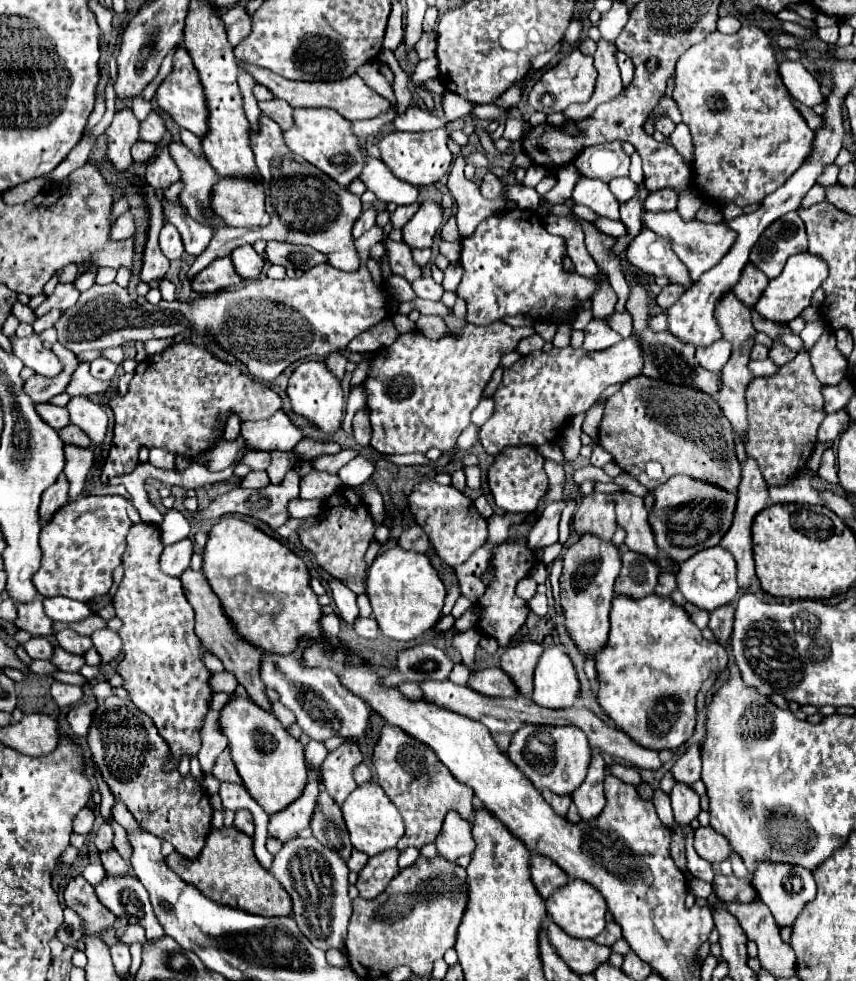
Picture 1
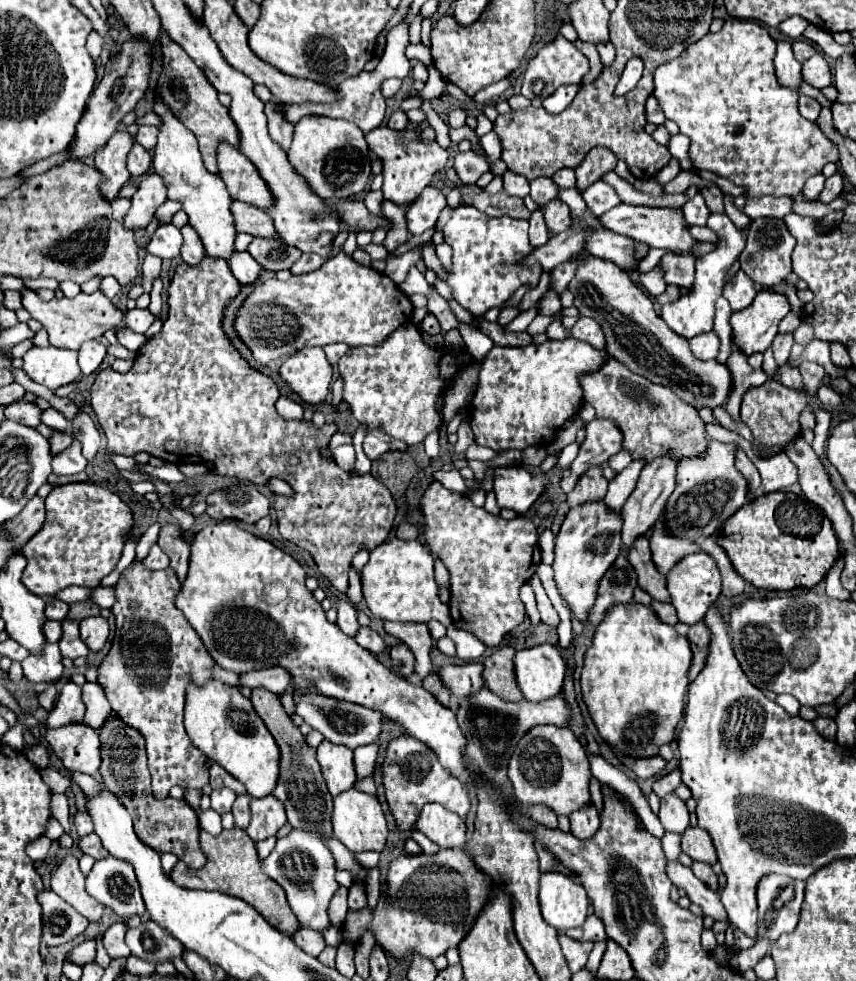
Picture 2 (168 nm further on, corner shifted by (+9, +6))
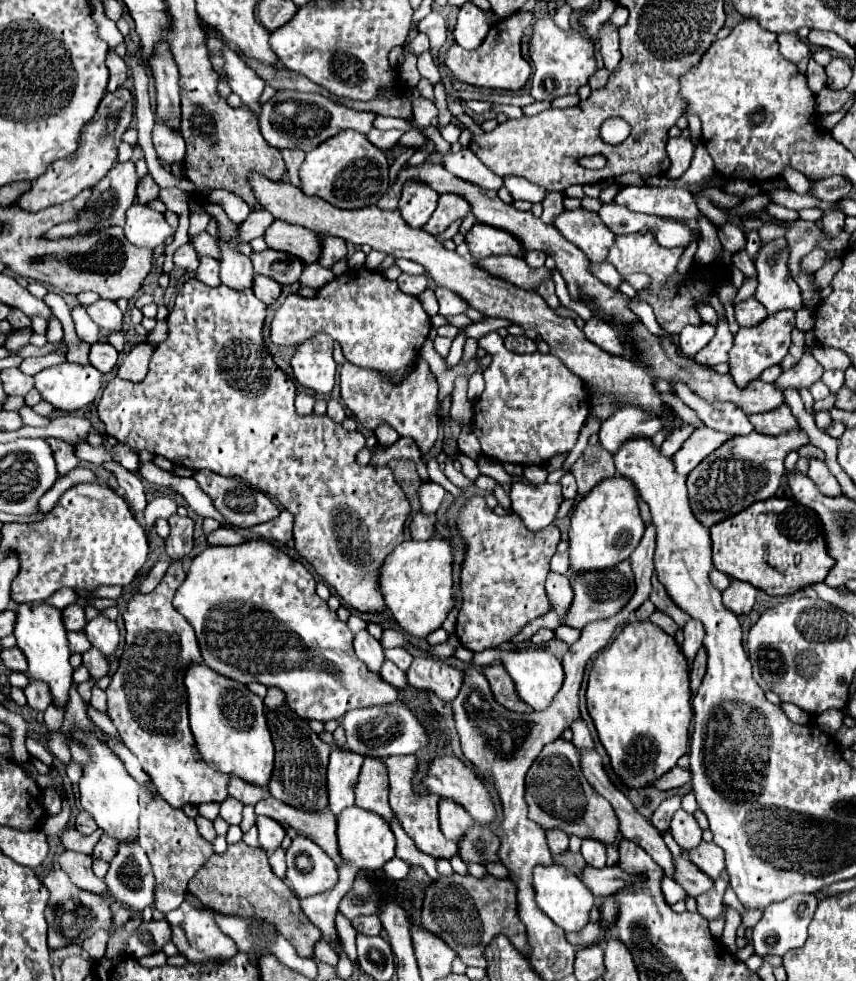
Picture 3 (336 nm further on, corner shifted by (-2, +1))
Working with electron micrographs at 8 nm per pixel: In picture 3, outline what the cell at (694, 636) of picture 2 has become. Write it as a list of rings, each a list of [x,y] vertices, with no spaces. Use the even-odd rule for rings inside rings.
[[[701,648],[699,654],[697,654],[697,658],[695,658],[695,662],[693,662],[691,674],[689,674],[689,680],[691,680],[691,694],[693,694],[693,696],[695,696],[695,692],[699,690],[701,680],[703,680],[703,676],[705,676],[705,666],[707,666],[705,660],[707,660],[707,654],[705,654],[705,650]]]

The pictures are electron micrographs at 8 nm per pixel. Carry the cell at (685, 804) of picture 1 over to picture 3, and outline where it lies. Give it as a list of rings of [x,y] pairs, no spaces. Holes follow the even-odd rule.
[[[677,810],[677,814],[671,820],[671,834],[683,850],[693,850],[695,846],[701,844],[703,830],[699,828],[693,814],[687,814],[685,810]]]

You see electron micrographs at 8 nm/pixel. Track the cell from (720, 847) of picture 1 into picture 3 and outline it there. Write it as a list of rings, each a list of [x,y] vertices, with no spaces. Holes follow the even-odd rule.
[[[701,842],[697,848],[687,852],[689,860],[701,870],[705,872],[711,880],[717,880],[723,870],[725,870],[725,860],[723,860],[723,850],[719,846],[715,846],[713,842]]]

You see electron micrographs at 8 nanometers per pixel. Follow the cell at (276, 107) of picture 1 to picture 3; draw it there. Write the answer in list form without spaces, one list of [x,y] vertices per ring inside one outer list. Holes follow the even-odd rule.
[[[283,150],[281,152],[285,164],[287,164],[287,174],[289,174],[289,182],[293,186],[299,186],[299,166],[305,160],[305,152],[303,150]]]

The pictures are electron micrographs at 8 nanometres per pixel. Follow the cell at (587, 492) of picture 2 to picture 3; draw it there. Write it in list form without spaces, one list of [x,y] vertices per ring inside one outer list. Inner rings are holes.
[[[599,444],[597,446],[587,446],[583,450],[583,454],[571,466],[571,474],[577,480],[579,496],[585,496],[601,480],[605,480],[609,476],[615,476],[613,454],[609,454]]]

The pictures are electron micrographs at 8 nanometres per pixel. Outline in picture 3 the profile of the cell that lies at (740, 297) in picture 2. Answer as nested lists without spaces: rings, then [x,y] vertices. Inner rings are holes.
[[[749,298],[735,306],[735,318],[741,326],[751,328],[751,326],[761,324],[767,318],[767,310],[765,306],[761,306],[761,302],[757,302],[755,298]]]

